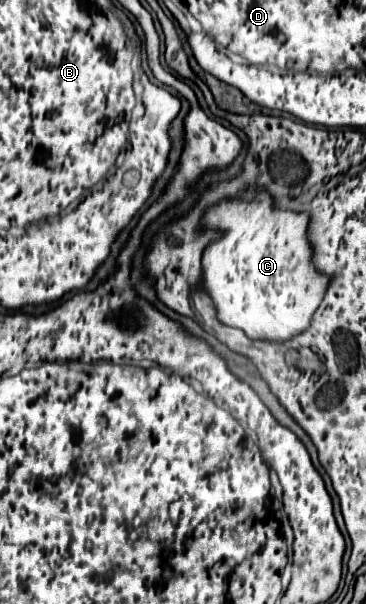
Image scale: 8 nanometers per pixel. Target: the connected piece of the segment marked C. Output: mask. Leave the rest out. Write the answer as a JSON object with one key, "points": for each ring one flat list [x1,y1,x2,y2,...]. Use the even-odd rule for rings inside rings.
{"points":[[254,188,248,190,242,196,242,200,222,202,204,214,202,220,204,228,216,228,224,232,224,236,212,242,202,256,204,268,202,284,214,300,220,322,244,330,248,338,266,338,278,342,284,338,292,338,308,328,314,310,320,306,324,298,328,278,318,274,310,262,312,248,306,240,306,222,308,222,306,214,282,212,278,208,274,214,272,198,266,192,256,194]]}

